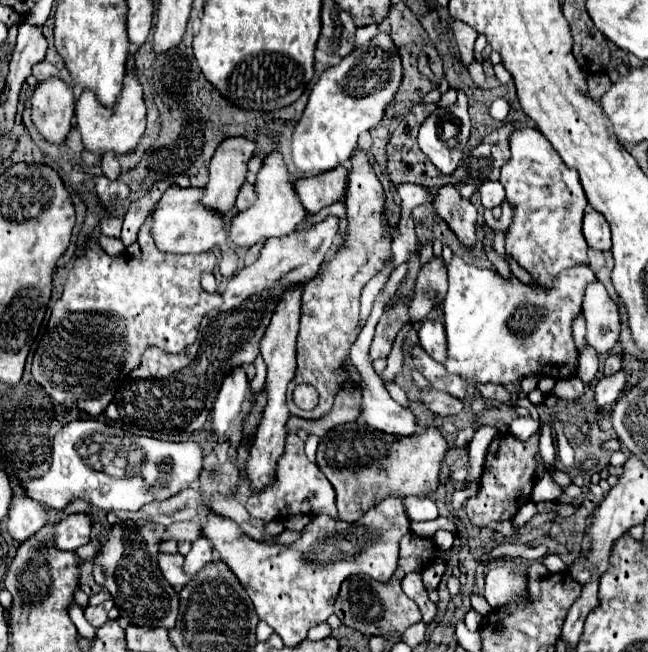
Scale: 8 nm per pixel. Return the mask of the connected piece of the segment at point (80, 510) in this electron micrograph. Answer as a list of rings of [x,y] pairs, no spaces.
[[[75,500],[75,504],[69,504],[69,508],[63,510],[65,516],[71,516],[71,514],[91,514],[91,504],[83,504],[83,500]]]

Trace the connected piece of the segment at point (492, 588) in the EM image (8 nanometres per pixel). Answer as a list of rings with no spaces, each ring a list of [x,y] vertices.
[[[499,564],[485,574],[485,600],[491,608],[507,604],[511,598],[527,590],[527,578],[509,570],[509,566]]]

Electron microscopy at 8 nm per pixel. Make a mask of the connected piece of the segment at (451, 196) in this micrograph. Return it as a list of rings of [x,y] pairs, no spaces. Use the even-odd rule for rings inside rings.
[[[453,186],[437,188],[433,196],[433,206],[437,214],[449,224],[449,228],[457,234],[463,246],[475,244],[475,226],[477,226],[477,208],[461,198],[459,190]]]

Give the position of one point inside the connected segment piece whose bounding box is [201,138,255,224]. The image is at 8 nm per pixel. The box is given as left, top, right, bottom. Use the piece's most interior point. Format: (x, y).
(228, 169)

